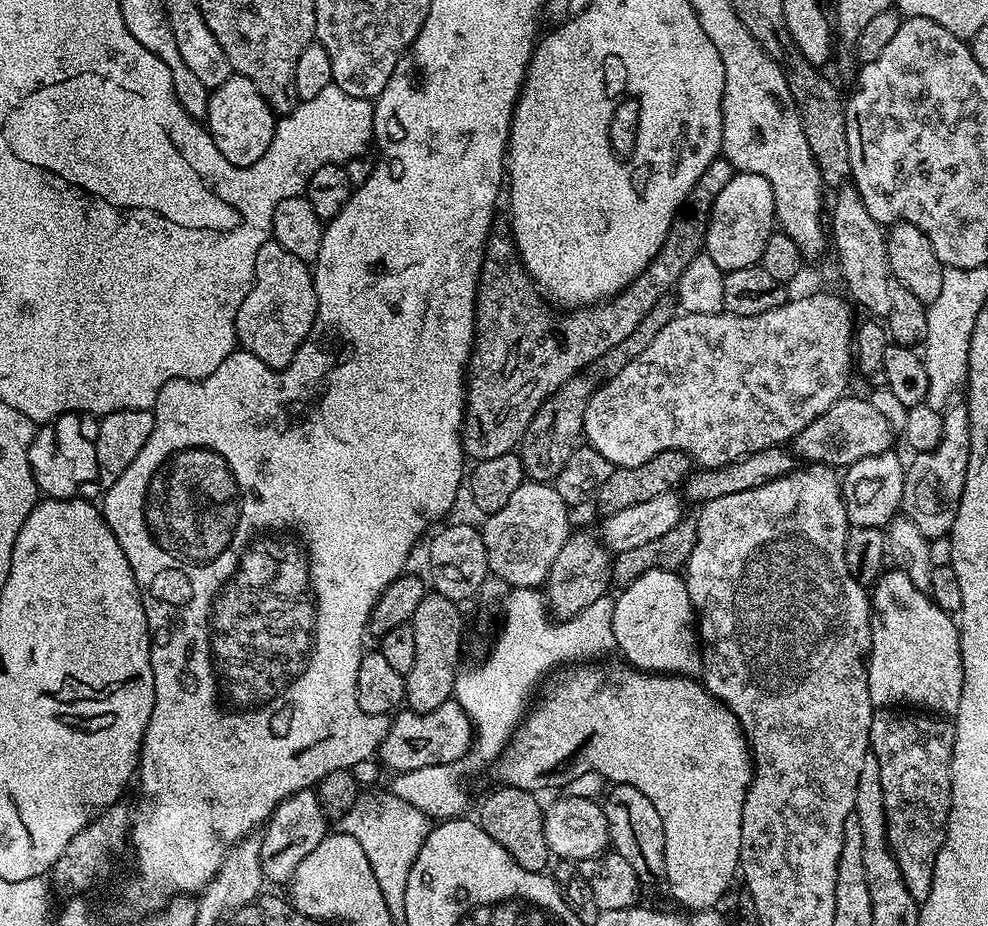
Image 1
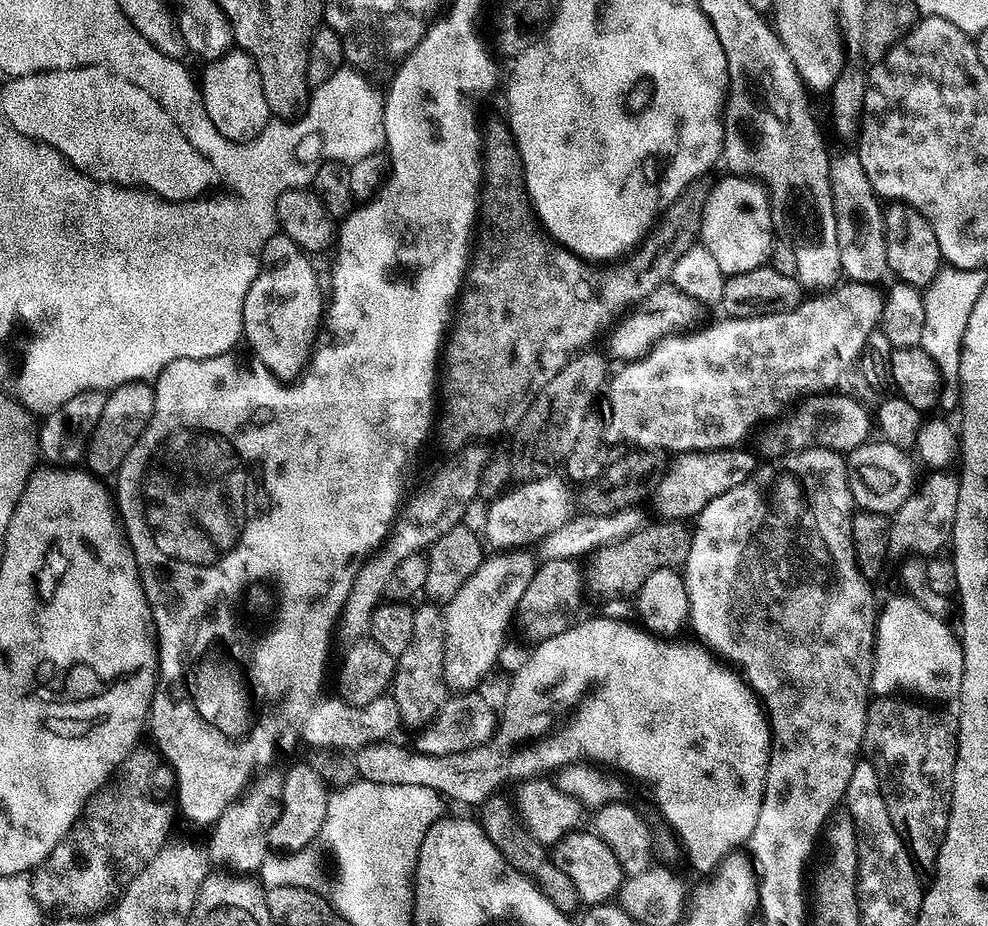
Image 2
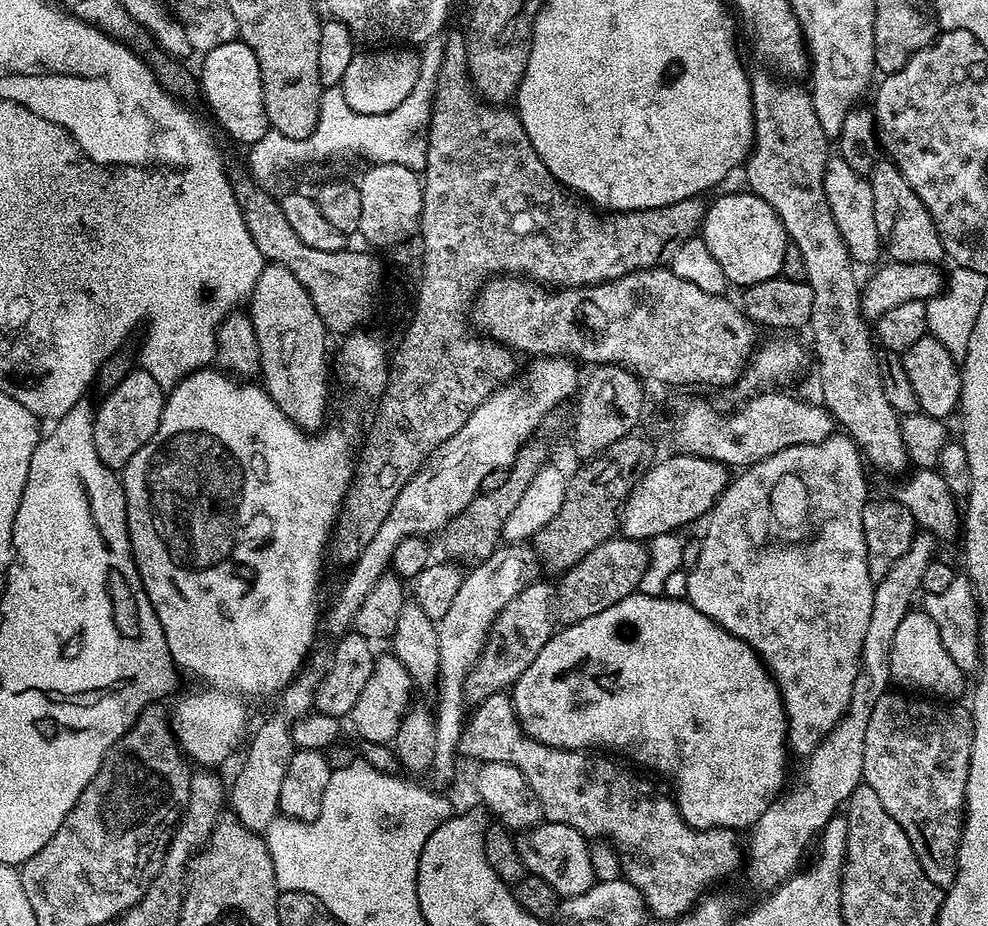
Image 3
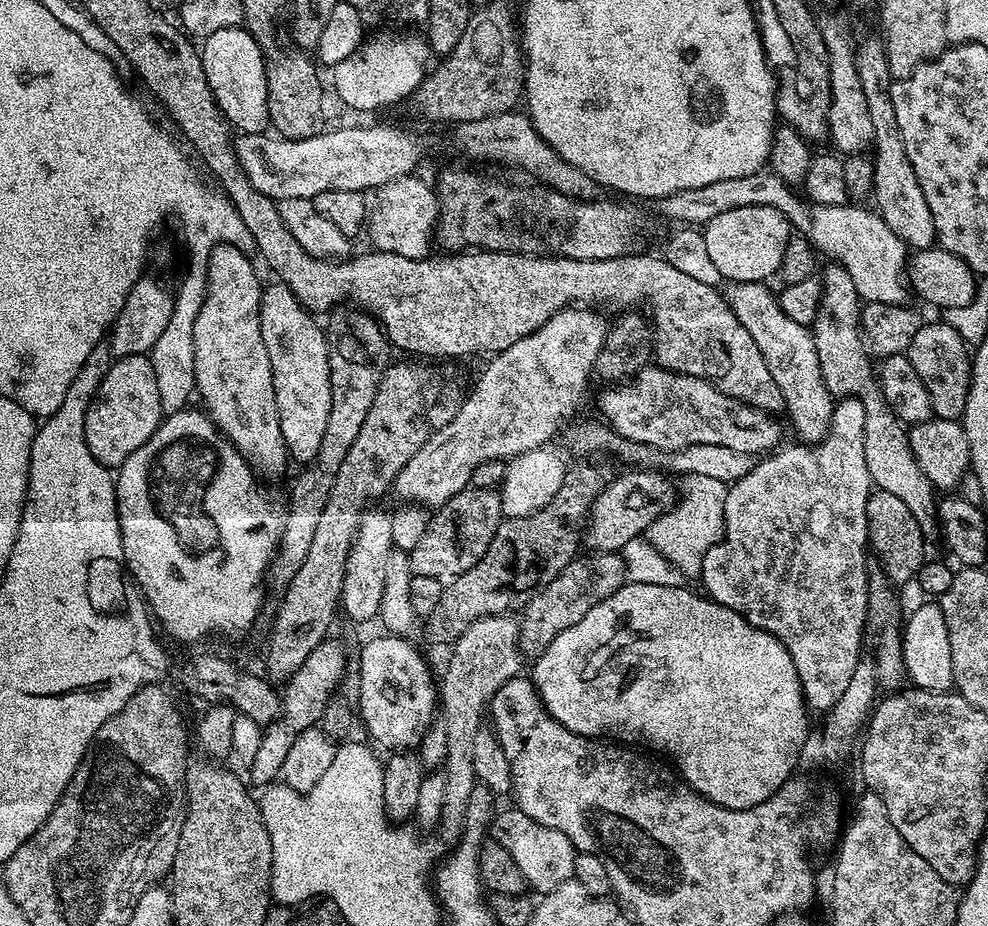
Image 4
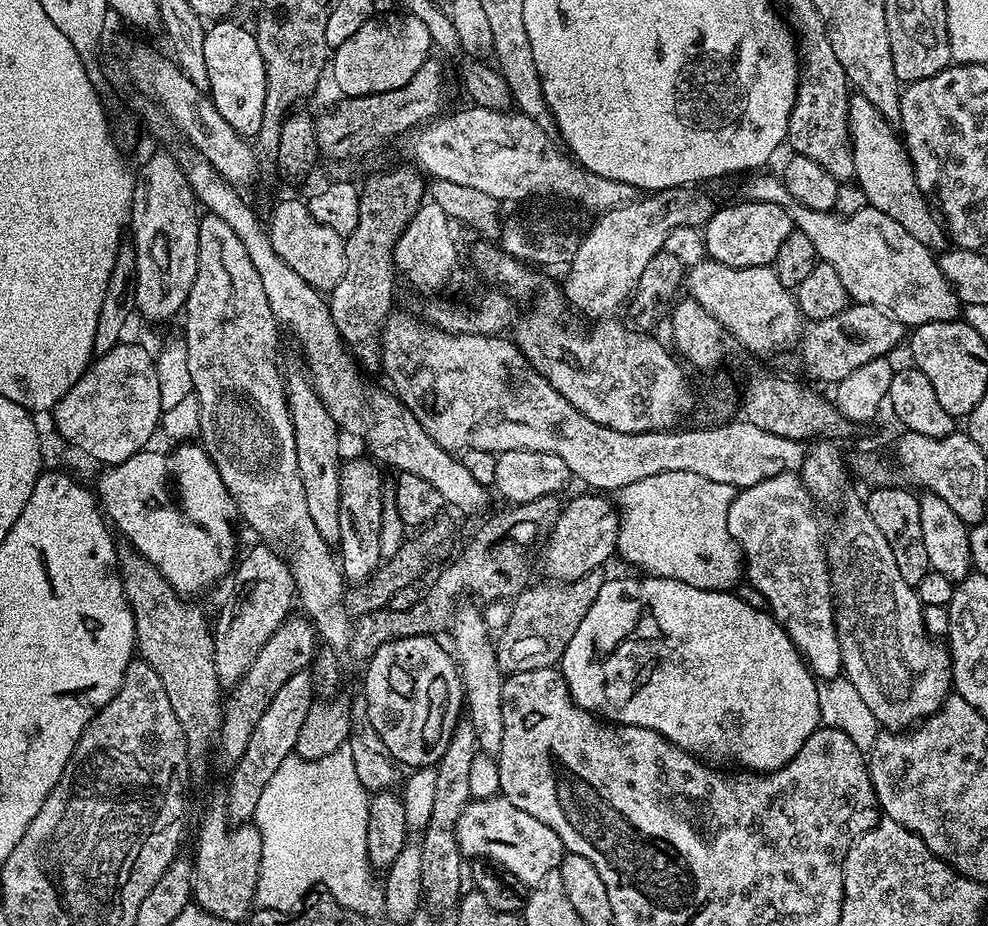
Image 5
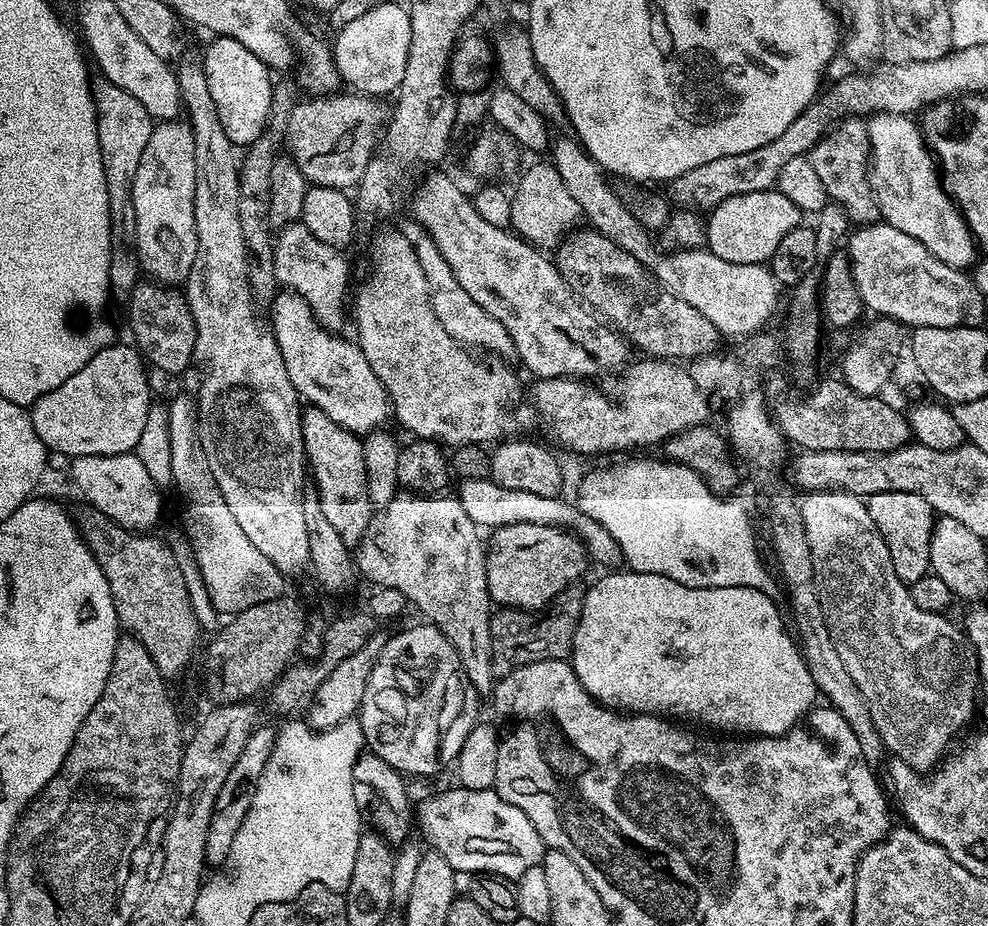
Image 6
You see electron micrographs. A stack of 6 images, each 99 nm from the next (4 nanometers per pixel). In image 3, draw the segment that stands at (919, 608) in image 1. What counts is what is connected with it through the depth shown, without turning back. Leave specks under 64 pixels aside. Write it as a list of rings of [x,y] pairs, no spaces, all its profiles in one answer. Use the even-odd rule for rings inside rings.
[[[909,610],[906,618],[902,618],[898,625],[894,642],[890,646],[890,674],[892,680],[904,688],[917,688],[920,691],[917,693],[943,698],[948,702],[959,701],[956,699],[963,694],[966,680],[965,672],[958,668],[945,646],[942,646],[937,626],[923,610]]]

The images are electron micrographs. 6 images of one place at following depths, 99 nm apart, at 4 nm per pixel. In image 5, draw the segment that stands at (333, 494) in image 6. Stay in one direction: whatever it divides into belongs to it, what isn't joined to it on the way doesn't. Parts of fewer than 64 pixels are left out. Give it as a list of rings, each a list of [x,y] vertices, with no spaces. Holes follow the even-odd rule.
[[[371,459],[368,460],[352,460],[349,464],[347,461],[340,469],[338,556],[342,561],[345,581],[351,582],[353,585],[363,584],[382,563],[378,550],[378,538],[382,526],[382,502],[386,485],[380,481],[379,470],[381,471],[381,469]]]

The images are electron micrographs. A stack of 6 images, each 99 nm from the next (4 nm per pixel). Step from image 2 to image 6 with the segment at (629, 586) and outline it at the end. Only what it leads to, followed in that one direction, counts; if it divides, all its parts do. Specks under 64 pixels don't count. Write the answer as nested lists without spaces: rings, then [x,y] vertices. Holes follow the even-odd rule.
[[[579,583],[572,584],[558,594],[544,608],[505,608],[493,611],[490,622],[492,635],[492,670],[503,678],[515,668],[533,664],[539,660],[568,660],[572,655],[574,634],[582,618],[585,589]]]

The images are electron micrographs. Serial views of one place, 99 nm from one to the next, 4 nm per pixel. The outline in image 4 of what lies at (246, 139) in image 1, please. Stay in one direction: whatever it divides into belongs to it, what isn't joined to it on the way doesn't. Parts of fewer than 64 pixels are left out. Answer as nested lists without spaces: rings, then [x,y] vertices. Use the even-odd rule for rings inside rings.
[[[237,26],[203,37],[199,54],[206,70],[206,82],[210,82],[216,105],[228,119],[229,125],[240,134],[263,133],[269,127],[268,83],[264,69],[264,49],[260,43],[250,35],[247,28]]]

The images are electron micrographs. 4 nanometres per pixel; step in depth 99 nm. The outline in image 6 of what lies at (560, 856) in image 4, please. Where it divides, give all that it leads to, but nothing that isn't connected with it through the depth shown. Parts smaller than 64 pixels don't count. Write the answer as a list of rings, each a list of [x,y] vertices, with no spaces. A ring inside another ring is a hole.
[[[453,786],[437,796],[428,796],[415,809],[414,820],[425,837],[420,836],[432,843],[429,845],[450,862],[457,874],[491,874],[515,882],[544,859],[546,845],[538,830],[534,830],[534,822],[492,788],[470,790]]]

